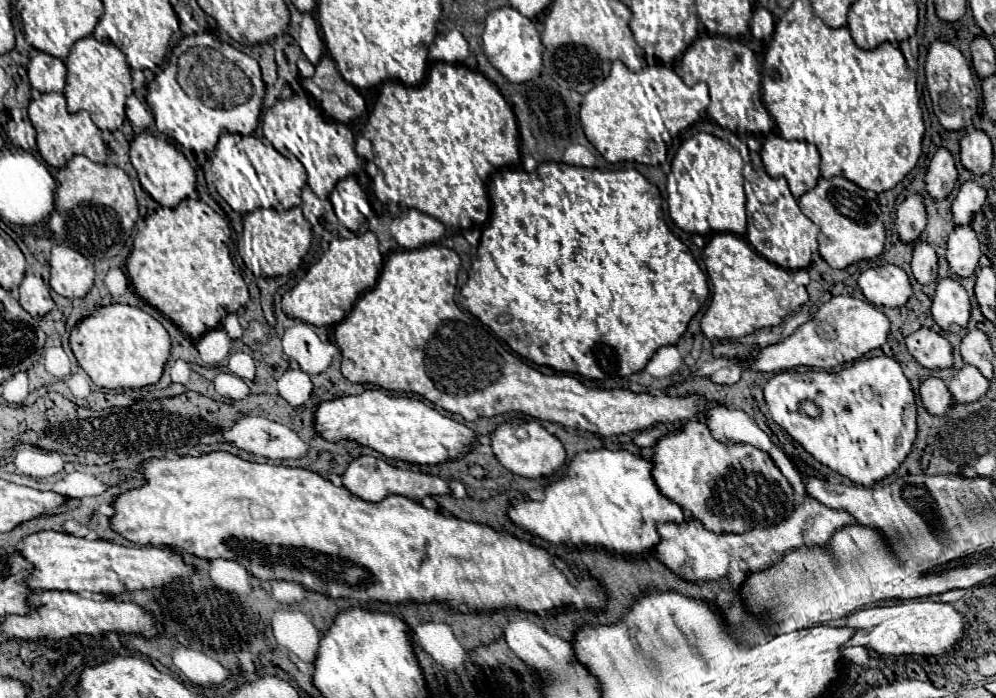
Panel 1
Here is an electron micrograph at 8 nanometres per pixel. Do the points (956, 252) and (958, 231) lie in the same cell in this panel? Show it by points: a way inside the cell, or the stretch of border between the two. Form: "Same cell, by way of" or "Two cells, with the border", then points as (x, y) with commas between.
Same cell, by way of (964, 242)

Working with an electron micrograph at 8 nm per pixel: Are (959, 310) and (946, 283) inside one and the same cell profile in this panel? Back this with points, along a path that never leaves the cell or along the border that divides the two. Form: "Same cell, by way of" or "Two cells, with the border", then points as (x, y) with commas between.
Same cell, by way of (957, 310)

